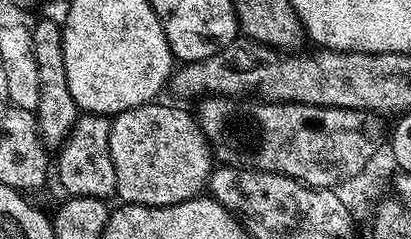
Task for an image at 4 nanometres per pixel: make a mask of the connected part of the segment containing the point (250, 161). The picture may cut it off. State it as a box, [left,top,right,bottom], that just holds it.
[199,94,386,190]

